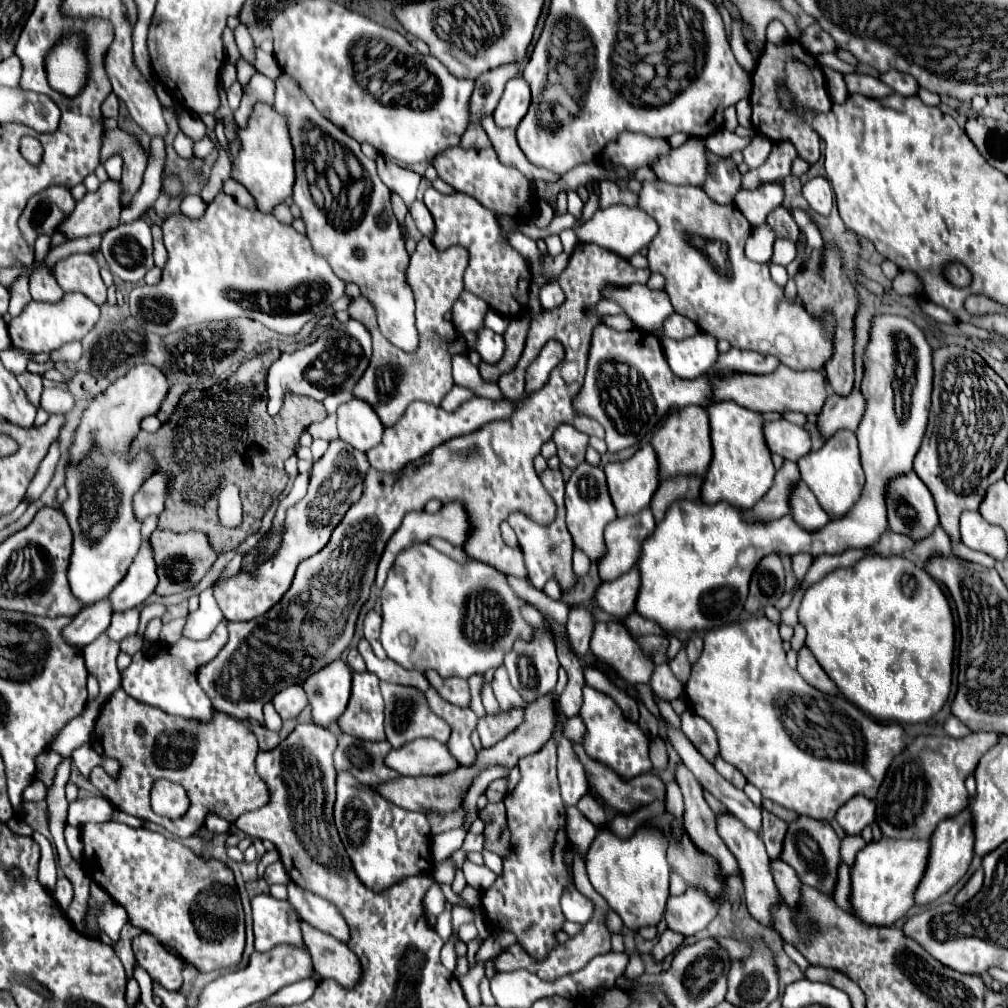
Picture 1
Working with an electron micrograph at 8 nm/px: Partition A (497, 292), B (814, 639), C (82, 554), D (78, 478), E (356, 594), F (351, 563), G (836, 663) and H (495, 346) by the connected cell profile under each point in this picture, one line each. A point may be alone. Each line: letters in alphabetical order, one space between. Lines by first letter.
A
B G
C D
E F
H

